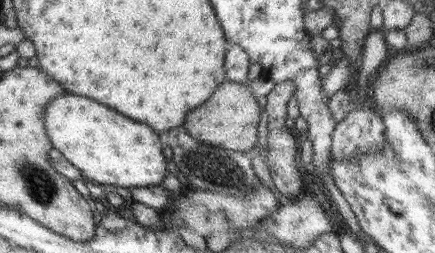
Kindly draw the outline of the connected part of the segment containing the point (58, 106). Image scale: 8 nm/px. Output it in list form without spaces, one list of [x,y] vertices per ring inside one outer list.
[[[66,92],[53,98],[44,109],[43,121],[45,131],[54,149],[58,149],[68,162],[71,162],[83,178],[95,184],[112,184],[112,186],[145,187],[162,185],[163,178],[168,174],[166,157],[162,153],[160,133],[154,132],[150,126],[136,122],[108,106],[91,98]]]

